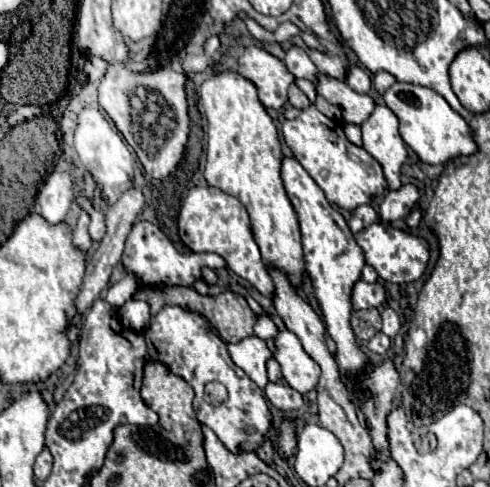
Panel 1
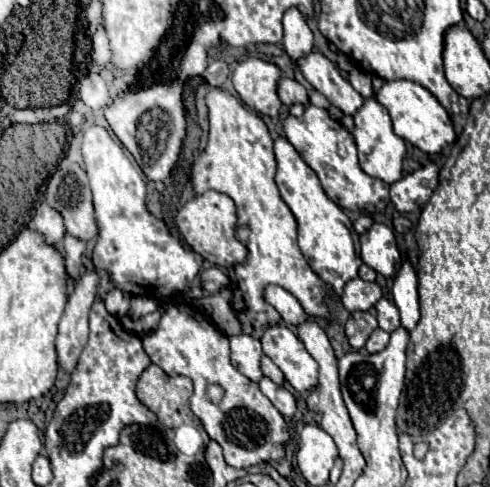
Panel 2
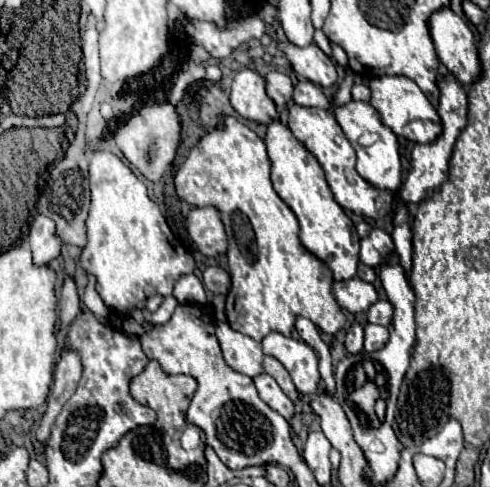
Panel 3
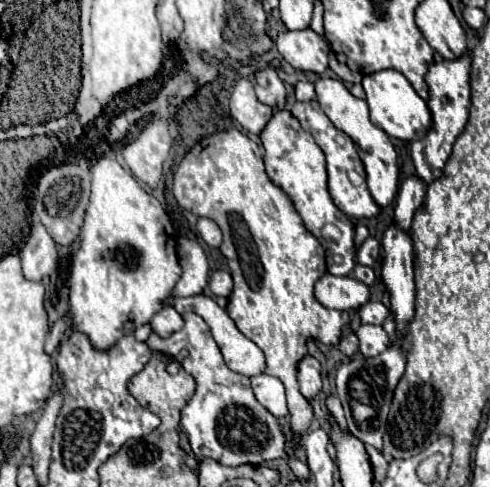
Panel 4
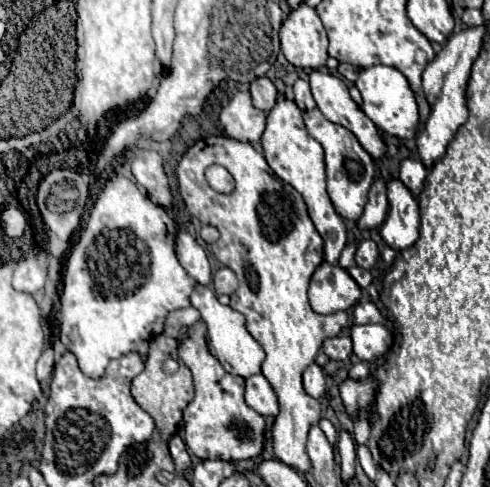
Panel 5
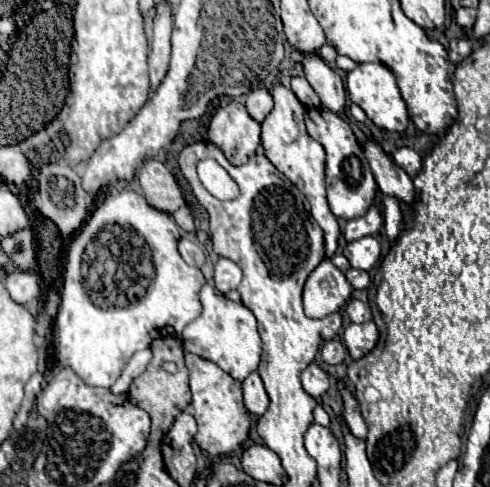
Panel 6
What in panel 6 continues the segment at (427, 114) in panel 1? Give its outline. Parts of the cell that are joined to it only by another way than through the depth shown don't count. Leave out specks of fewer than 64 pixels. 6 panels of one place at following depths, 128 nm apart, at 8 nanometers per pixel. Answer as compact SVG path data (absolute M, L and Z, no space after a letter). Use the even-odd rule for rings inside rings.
M380 62L358 64L346 76L346 90L348 90L350 102L358 104L378 128L402 132L408 126L408 110L400 96L400 90L396 88L396 78L384 64L380 64Z

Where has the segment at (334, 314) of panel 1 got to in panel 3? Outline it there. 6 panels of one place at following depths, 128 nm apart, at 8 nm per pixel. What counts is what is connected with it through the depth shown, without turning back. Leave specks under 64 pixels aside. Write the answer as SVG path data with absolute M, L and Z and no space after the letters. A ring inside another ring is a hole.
M272 122L266 130L266 148L272 164L272 184L278 196L292 208L300 222L300 240L314 252L320 260L328 264L334 274L334 280L348 280L356 276L358 250L360 244L354 236L354 224L346 212L336 204L324 170L318 160L308 152L308 148L292 134L292 130L282 122Z

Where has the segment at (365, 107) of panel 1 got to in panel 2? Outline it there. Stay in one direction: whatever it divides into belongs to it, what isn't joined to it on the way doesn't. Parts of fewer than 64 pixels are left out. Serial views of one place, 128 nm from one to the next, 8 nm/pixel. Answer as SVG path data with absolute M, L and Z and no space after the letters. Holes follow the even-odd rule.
M310 52L296 62L302 76L324 94L334 106L338 106L346 116L356 112L364 98L350 86L350 82L340 74L338 66L326 58L322 52Z

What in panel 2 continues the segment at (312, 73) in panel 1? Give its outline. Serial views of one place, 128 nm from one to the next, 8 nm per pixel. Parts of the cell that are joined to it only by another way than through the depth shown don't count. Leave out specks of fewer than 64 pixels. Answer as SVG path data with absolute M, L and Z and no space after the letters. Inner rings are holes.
M288 8L282 18L284 24L284 40L282 46L286 54L296 62L300 56L306 56L314 50L314 34L304 18L304 14L298 8Z

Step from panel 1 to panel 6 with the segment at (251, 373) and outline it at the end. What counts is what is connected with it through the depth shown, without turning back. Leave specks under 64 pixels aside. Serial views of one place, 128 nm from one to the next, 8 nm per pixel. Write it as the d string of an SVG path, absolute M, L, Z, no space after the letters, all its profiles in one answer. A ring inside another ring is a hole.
M206 284L200 290L200 300L204 306L202 314L194 322L190 322L180 334L184 350L218 364L234 380L242 382L250 372L258 368L260 352L262 352L262 340L256 328L254 314L246 306L236 304L226 296L222 296L220 292L216 292L216 288L210 284Z

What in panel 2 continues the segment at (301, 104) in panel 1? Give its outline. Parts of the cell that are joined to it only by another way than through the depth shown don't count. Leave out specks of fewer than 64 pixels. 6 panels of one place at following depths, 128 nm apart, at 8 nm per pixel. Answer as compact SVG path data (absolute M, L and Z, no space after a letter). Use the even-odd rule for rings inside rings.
M280 78L278 80L278 98L286 106L292 106L296 102L308 104L308 94L306 94L304 86L298 84L296 80L290 80L290 78Z

